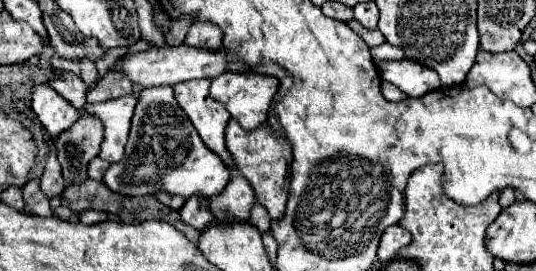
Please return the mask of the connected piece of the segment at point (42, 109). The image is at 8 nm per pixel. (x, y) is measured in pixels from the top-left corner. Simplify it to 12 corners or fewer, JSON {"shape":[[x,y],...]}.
{"shape":[[33,87],[31,109],[53,139],[81,117],[51,87]]}

